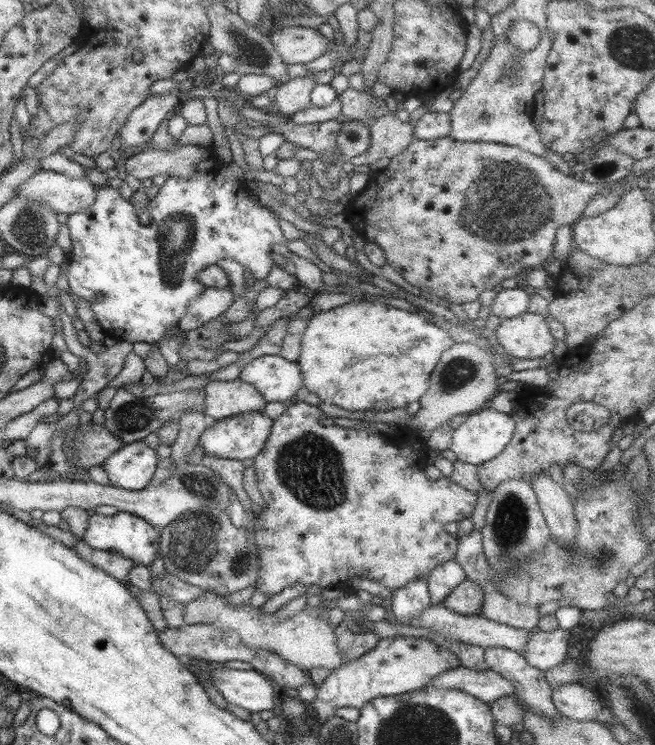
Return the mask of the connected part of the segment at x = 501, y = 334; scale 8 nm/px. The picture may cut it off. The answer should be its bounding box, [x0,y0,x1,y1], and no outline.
[496,312,556,359]

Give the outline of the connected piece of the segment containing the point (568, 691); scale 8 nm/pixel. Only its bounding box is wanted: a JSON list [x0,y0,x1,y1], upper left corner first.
[551,683,602,721]

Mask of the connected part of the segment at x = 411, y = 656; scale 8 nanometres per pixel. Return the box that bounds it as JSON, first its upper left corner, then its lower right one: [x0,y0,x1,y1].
[314,637,462,723]

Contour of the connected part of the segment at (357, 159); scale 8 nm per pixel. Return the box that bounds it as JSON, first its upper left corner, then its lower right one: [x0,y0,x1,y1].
[352,114,416,166]

